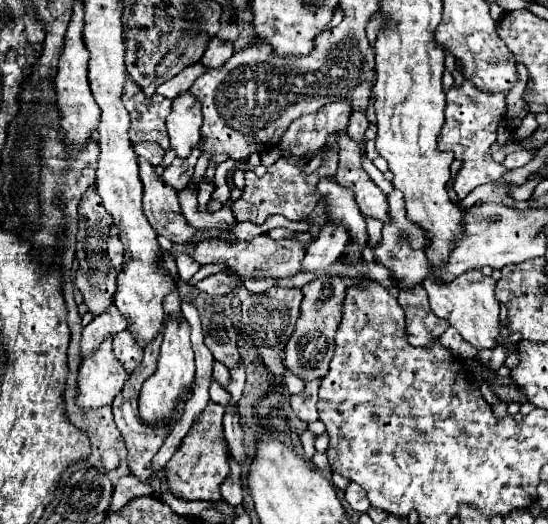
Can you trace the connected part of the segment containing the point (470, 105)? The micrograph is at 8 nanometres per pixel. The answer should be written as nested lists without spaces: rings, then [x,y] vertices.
[[[464,81],[462,85],[454,83],[446,93],[446,99],[446,121],[438,135],[438,151],[450,151],[454,153],[454,159],[462,161],[453,189],[458,199],[464,199],[476,187],[498,181],[506,173],[506,169],[500,163],[494,163],[490,147],[496,143],[498,125],[504,121],[508,103],[506,93],[488,95],[486,91],[480,91],[472,81]]]

